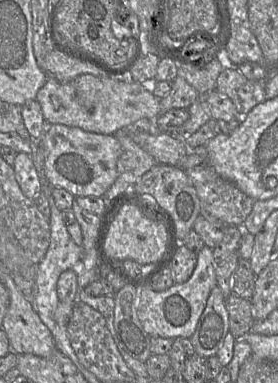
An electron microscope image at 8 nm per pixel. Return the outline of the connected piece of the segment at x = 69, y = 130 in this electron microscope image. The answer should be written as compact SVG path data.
M47 124L39 140L43 148L45 176L52 187L60 187L76 197L103 197L117 178L121 145L115 135L86 132L78 127Z

